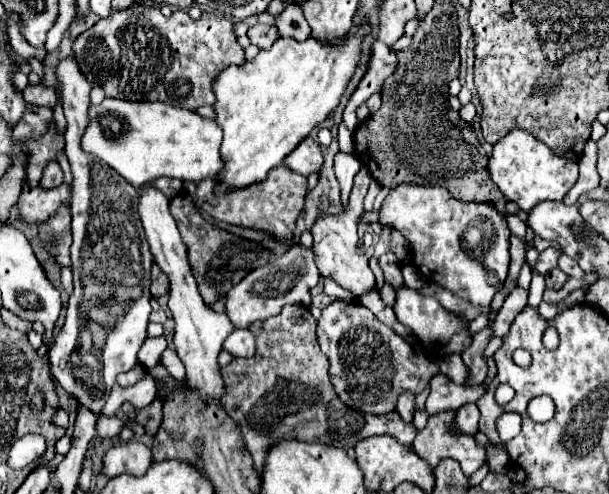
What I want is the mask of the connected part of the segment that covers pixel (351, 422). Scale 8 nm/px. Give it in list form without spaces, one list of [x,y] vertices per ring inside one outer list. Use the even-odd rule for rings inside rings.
[[[284,306],[278,316],[250,324],[248,330],[256,336],[256,356],[234,358],[220,370],[226,384],[222,406],[240,424],[242,438],[258,472],[270,444],[282,438],[296,436],[306,442],[332,444],[344,450],[374,434],[390,434],[404,446],[412,444],[416,428],[402,422],[398,412],[372,416],[342,404],[328,378],[328,358],[320,352],[316,340],[316,320],[306,306]]]

